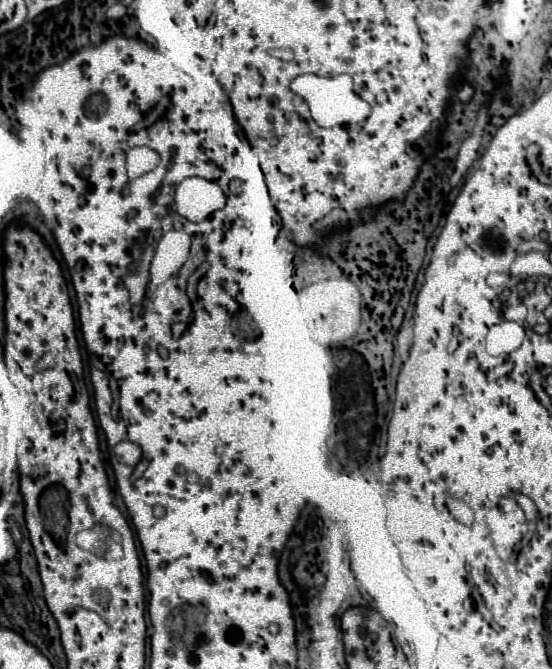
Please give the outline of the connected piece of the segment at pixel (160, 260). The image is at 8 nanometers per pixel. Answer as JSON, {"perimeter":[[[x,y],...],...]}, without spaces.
{"perimeter":[[[168,231],[162,235],[152,265],[150,265],[150,285],[158,287],[168,281],[188,259],[190,237],[184,231]]]}

